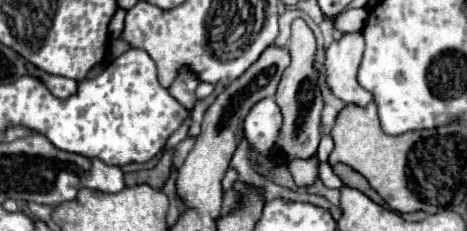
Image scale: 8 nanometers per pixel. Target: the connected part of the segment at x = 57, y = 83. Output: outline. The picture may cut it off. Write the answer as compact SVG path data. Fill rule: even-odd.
M18 55L18 59L24 63L28 75L40 79L40 81L48 87L48 91L50 91L54 97L58 97L58 99L66 99L66 97L70 97L72 93L76 93L76 81L74 81L74 79L66 79L66 77L56 77L56 75L44 73L42 69L34 67L34 65L28 63L26 59L22 59L20 55Z

